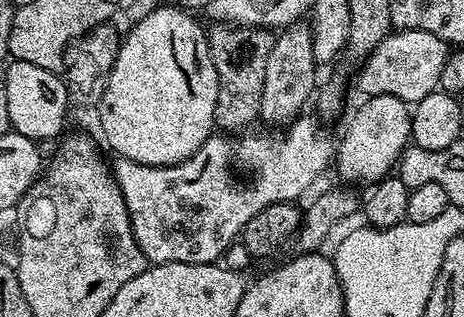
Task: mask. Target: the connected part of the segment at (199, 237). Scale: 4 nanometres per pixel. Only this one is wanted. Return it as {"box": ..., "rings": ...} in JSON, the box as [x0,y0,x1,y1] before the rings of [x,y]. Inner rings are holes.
{"box":[111,114,335,264],"rings":[[[302,114],[278,136],[273,130],[269,133],[245,130],[237,135],[210,134],[191,158],[178,164],[151,166],[134,160],[114,159],[111,164],[113,177],[123,194],[123,202],[127,202],[135,242],[139,242],[139,250],[143,250],[146,261],[153,264],[220,261],[259,210],[272,204],[300,201],[300,196],[316,182],[317,176],[323,175],[328,168],[330,171],[335,160],[335,140],[321,129],[322,121],[317,120]]]}

